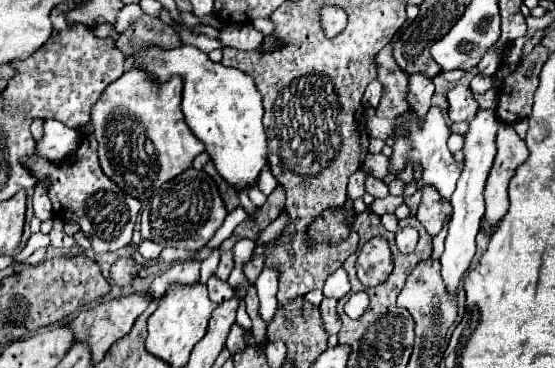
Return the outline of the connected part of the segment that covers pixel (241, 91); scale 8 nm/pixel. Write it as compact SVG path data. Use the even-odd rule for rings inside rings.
M182 45L178 49L146 47L142 53L130 57L130 63L158 83L166 83L174 75L182 77L182 113L186 124L200 141L204 141L206 153L218 173L238 189L258 179L258 173L266 167L268 149L262 127L262 97L250 75L210 61L210 57L194 45Z

